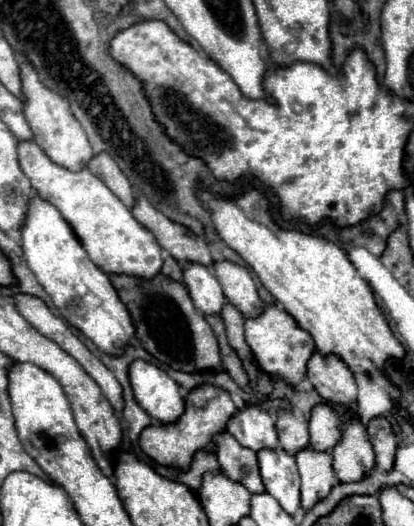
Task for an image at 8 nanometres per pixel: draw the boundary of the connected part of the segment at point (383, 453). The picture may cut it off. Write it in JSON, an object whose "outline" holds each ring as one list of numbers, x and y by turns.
{"outline":[[380,416,380,418,370,420,366,430,368,430,368,440,376,452,376,466,390,472,394,466,396,450,398,450,398,442,394,438,392,424,384,416]]}

